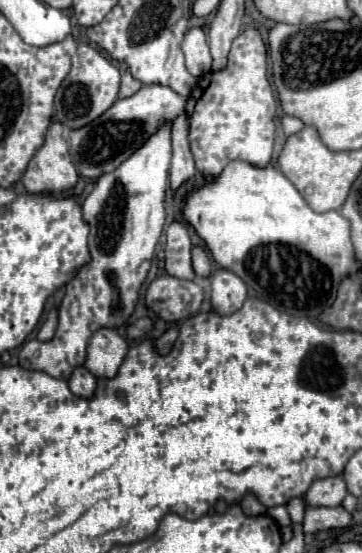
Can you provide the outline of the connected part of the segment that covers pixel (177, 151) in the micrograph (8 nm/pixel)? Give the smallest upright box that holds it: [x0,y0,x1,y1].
[169,115,195,191]

